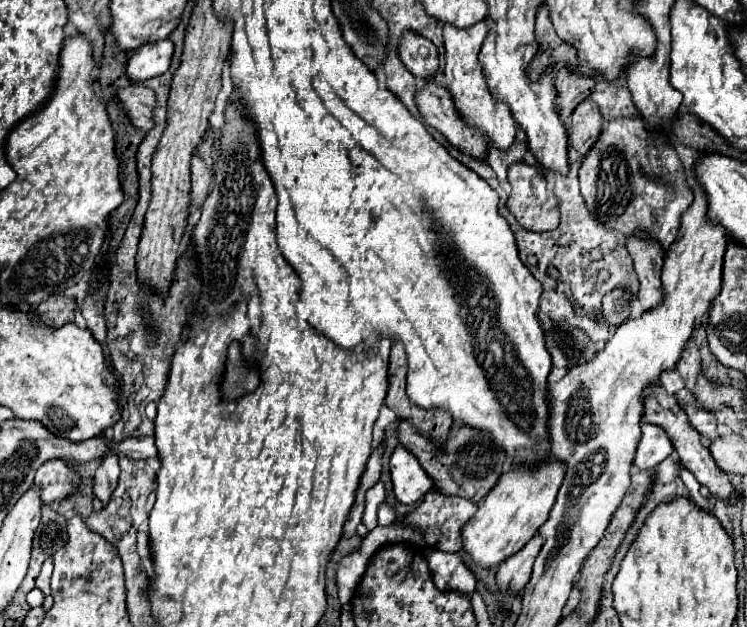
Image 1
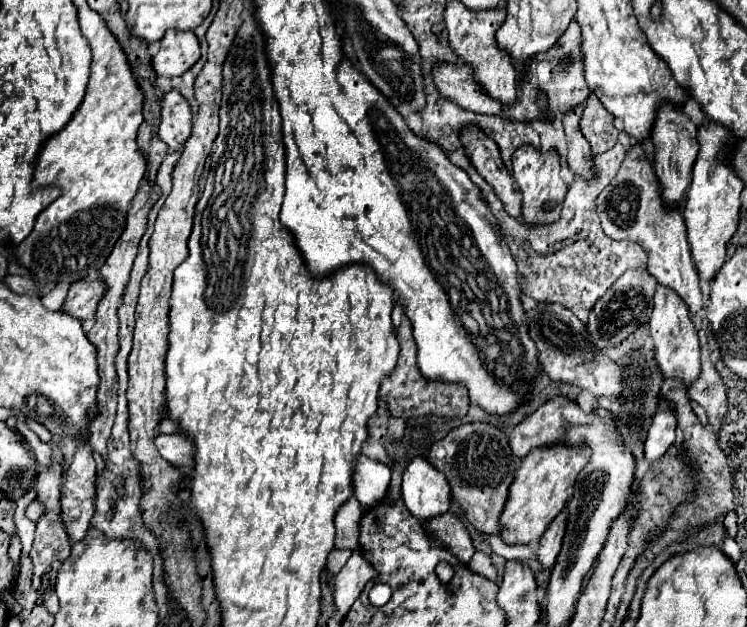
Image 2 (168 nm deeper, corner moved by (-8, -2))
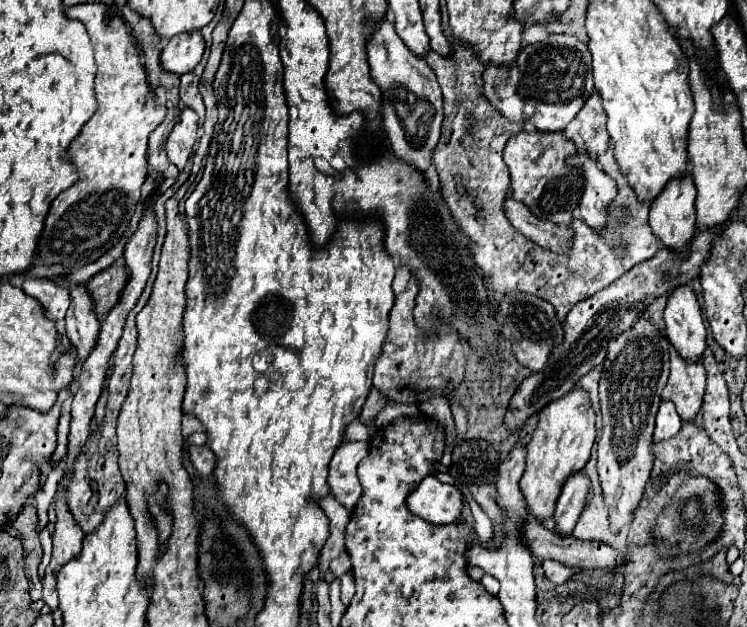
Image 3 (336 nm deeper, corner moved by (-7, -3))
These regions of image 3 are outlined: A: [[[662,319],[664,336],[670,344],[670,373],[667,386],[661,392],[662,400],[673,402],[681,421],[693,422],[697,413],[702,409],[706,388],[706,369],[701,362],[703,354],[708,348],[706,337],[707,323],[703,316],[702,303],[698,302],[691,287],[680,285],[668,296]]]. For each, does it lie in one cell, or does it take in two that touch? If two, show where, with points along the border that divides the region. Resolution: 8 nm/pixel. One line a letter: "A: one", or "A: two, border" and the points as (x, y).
A: two, border (671, 347), (684, 360), (700, 361)

